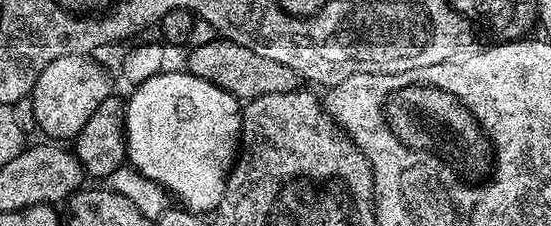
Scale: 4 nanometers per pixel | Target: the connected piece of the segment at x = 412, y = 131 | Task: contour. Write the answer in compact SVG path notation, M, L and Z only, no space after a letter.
M414 85L395 90L388 99L388 121L390 131L409 150L425 150L437 154L467 183L485 183L495 169L496 151L485 129L470 113L461 97L440 86Z

